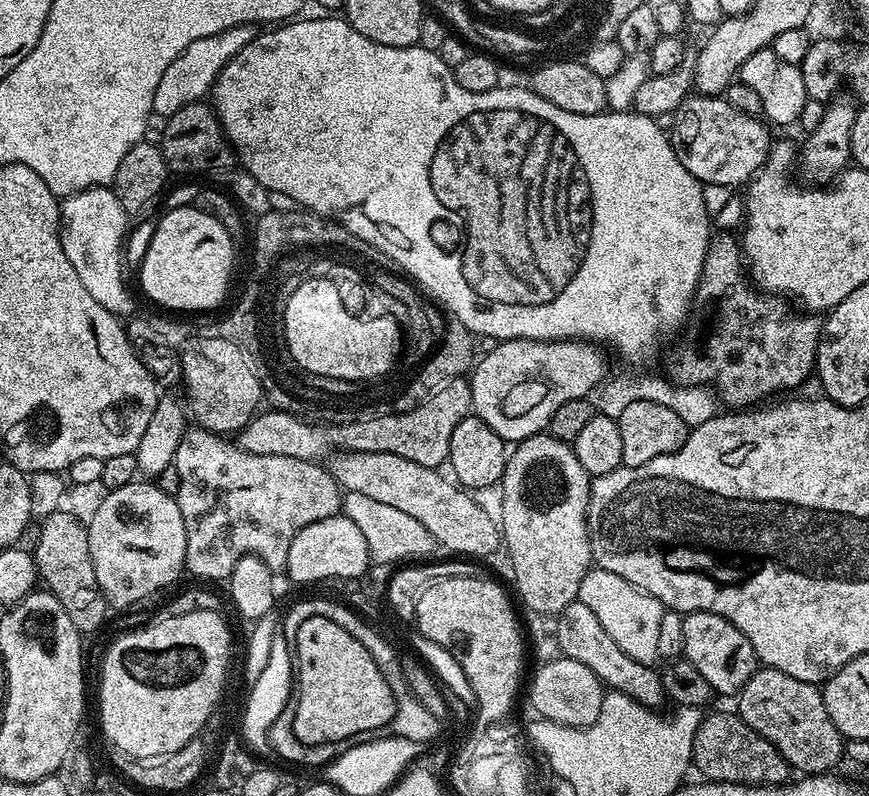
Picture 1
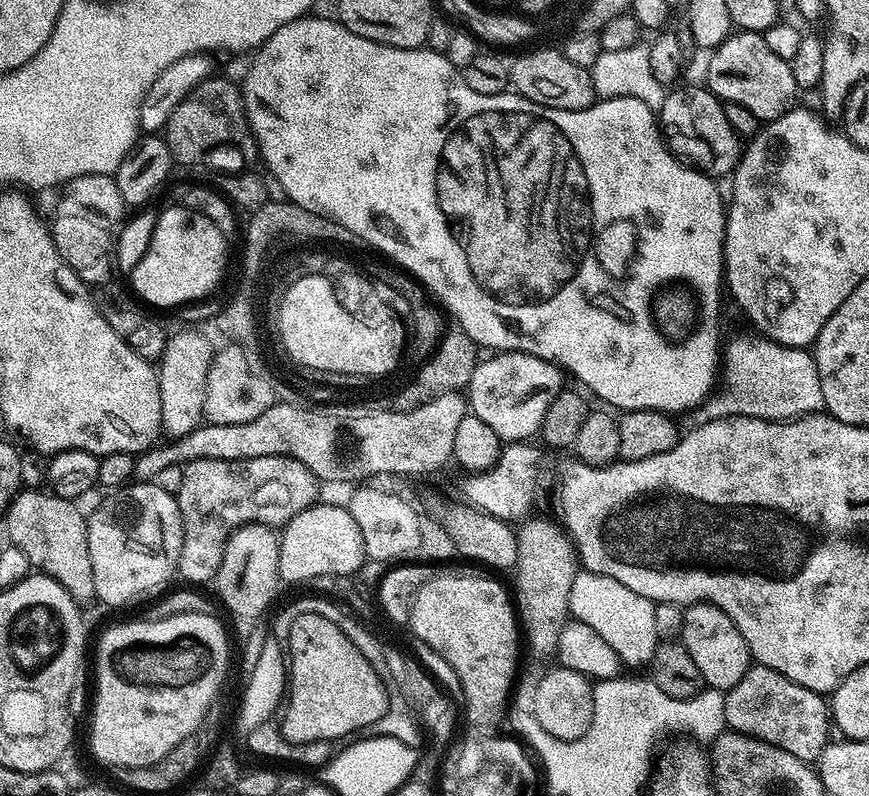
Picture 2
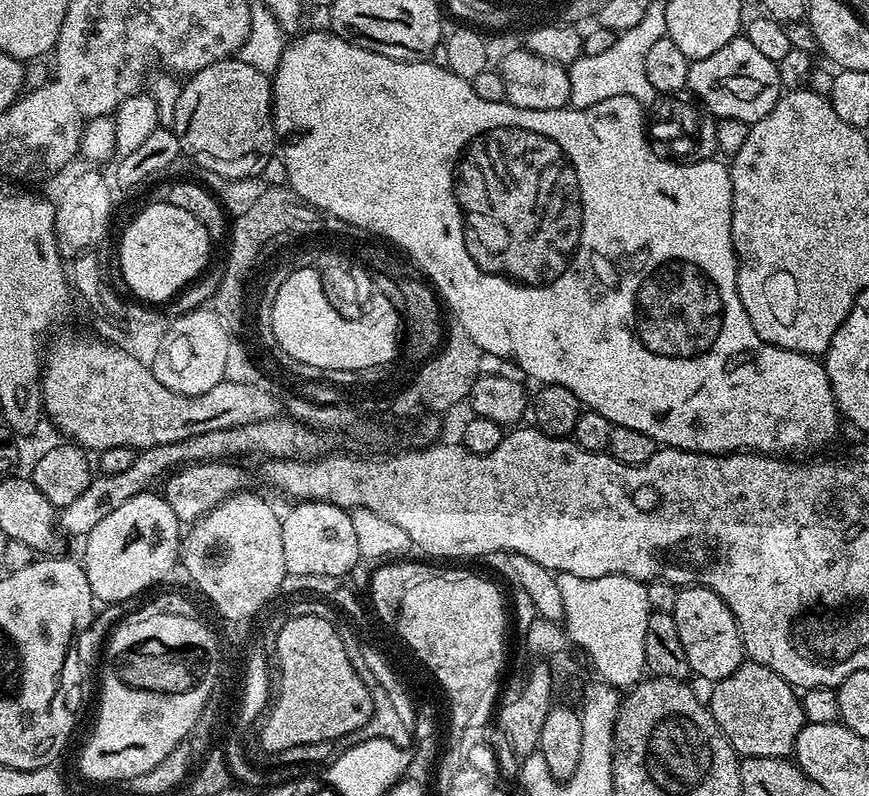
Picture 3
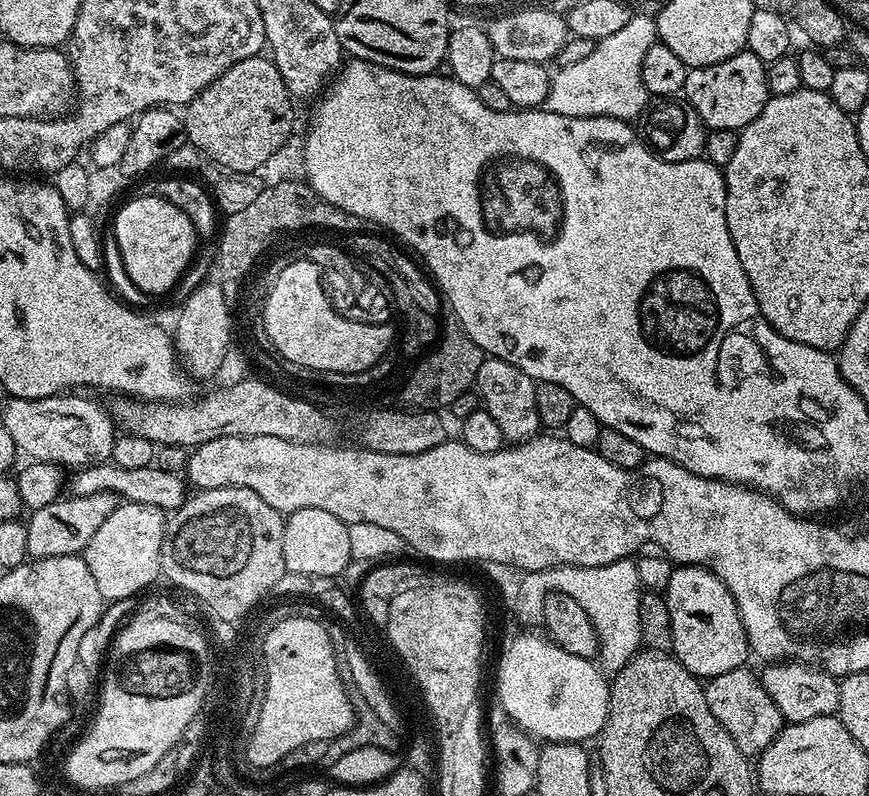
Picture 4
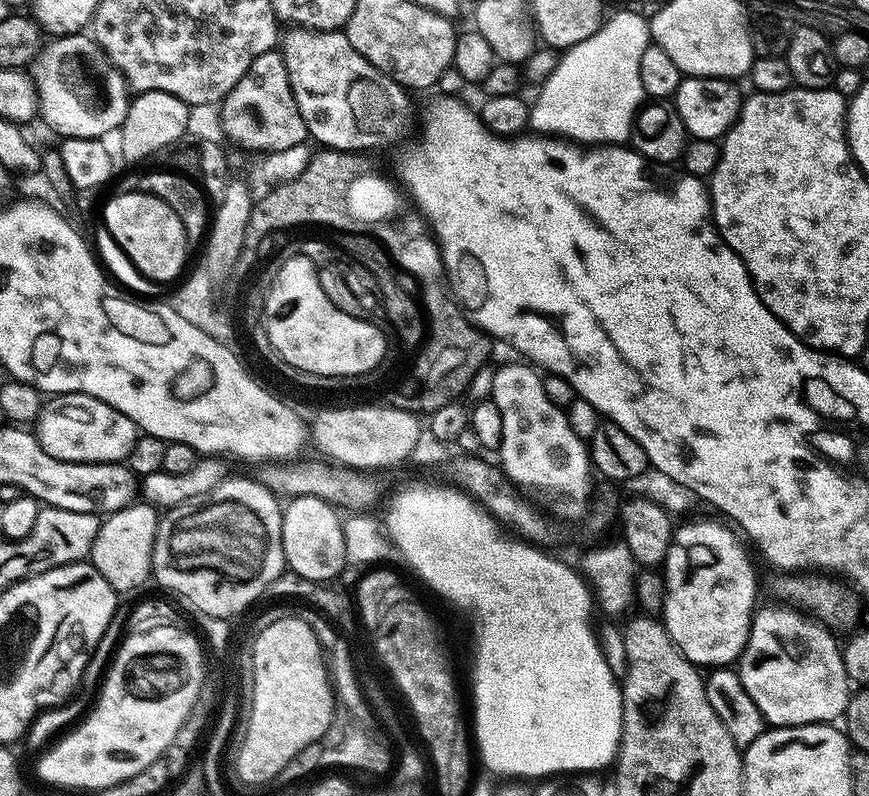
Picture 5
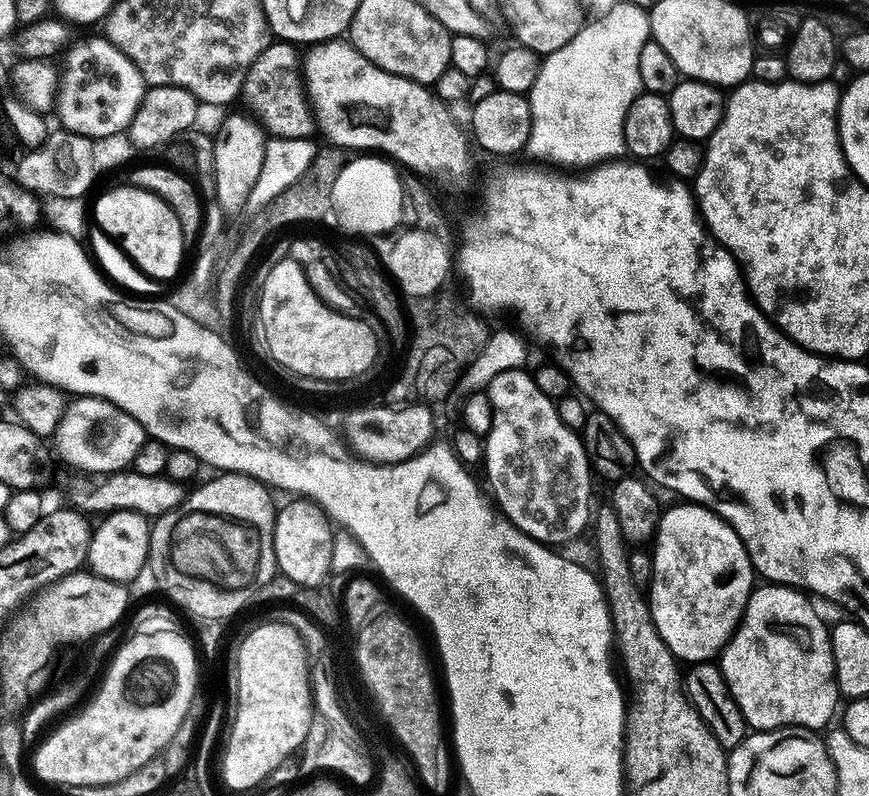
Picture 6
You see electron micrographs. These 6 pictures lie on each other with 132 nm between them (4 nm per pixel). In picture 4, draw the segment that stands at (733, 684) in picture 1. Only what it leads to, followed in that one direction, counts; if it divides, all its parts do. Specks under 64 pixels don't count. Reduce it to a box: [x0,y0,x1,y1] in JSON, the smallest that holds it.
[666,564,750,678]

